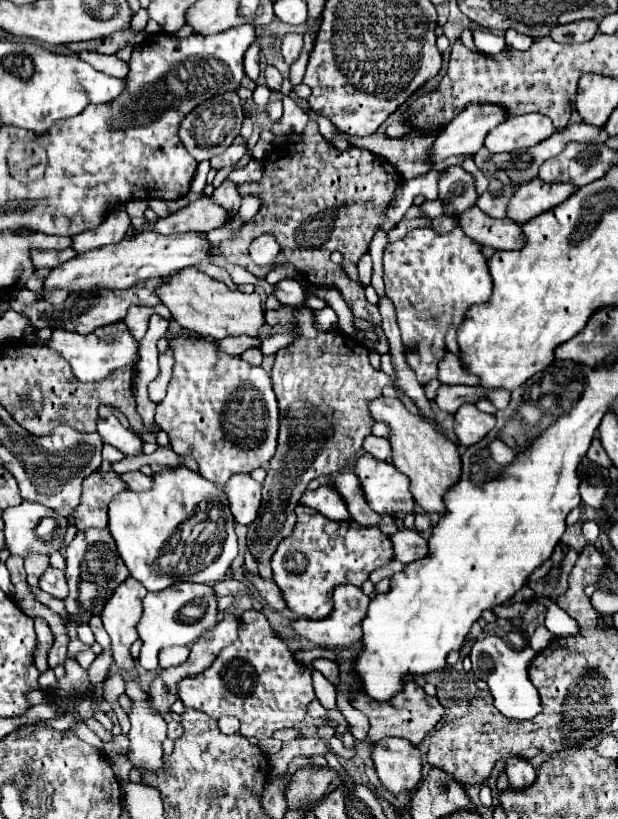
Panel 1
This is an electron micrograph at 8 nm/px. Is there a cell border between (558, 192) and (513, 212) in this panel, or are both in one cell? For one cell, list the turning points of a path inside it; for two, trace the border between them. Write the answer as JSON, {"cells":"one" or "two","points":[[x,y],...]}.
{"cells":"one","points":[[536,202]]}

